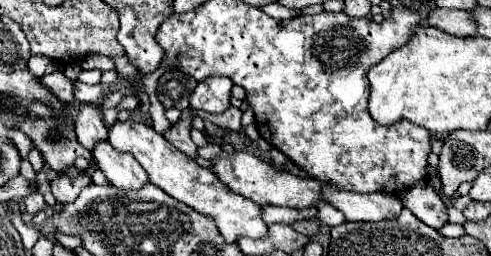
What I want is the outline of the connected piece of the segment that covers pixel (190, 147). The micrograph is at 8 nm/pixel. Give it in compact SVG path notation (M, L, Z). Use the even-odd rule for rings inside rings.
M184 108L180 112L180 120L164 134L166 140L170 140L180 152L184 152L186 156L190 156L192 160L198 158L198 146L192 142L190 138L190 128L192 128L192 108Z

